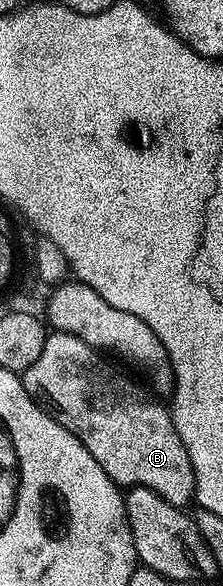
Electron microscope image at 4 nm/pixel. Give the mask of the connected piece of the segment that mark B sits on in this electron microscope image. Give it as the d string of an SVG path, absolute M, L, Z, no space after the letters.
M53 332L46 337L43 352L35 364L20 375L20 380L42 410L47 410L56 422L63 424L63 428L70 430L81 441L91 456L95 456L99 468L111 476L115 485L122 488L146 486L151 488L151 492L163 496L167 504L188 507L187 504L195 498L195 468L191 468L191 456L187 455L179 432L175 432L170 407L166 403L164 406L160 397L154 396L148 389L145 391L127 375L120 374L108 360L79 336Z

